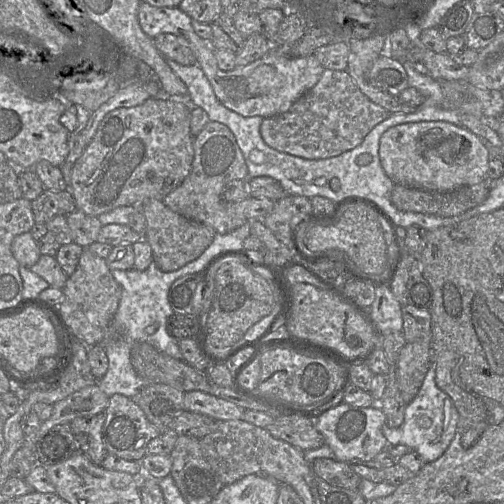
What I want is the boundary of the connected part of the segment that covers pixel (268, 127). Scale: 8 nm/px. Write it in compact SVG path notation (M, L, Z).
M324 69L319 81L288 111L264 118L260 134L271 148L305 159L338 156L362 143L366 135L390 112L365 96L347 70Z

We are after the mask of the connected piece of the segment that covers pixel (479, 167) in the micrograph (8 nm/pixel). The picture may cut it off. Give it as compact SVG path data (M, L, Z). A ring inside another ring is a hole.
M419 121L390 127L380 138L379 157L387 176L407 187L448 192L487 179L489 152L482 140L450 122Z

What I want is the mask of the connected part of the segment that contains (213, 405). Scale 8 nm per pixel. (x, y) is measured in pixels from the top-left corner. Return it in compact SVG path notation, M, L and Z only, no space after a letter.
M202 391L184 394L183 410L209 416L216 421L242 420L244 409L236 404Z

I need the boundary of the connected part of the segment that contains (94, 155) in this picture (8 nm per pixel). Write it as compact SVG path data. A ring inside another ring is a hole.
M188 92L187 97L169 97L162 93L162 95L156 98L150 98L141 105L131 108L118 108L109 112L99 124L93 139L80 158L74 163L71 171L70 192L77 209L89 216L99 217L101 214L110 212L121 206L143 205L147 200L151 199L163 200L165 196L177 188L190 174L194 159L193 143L195 137L190 132L191 108Z

